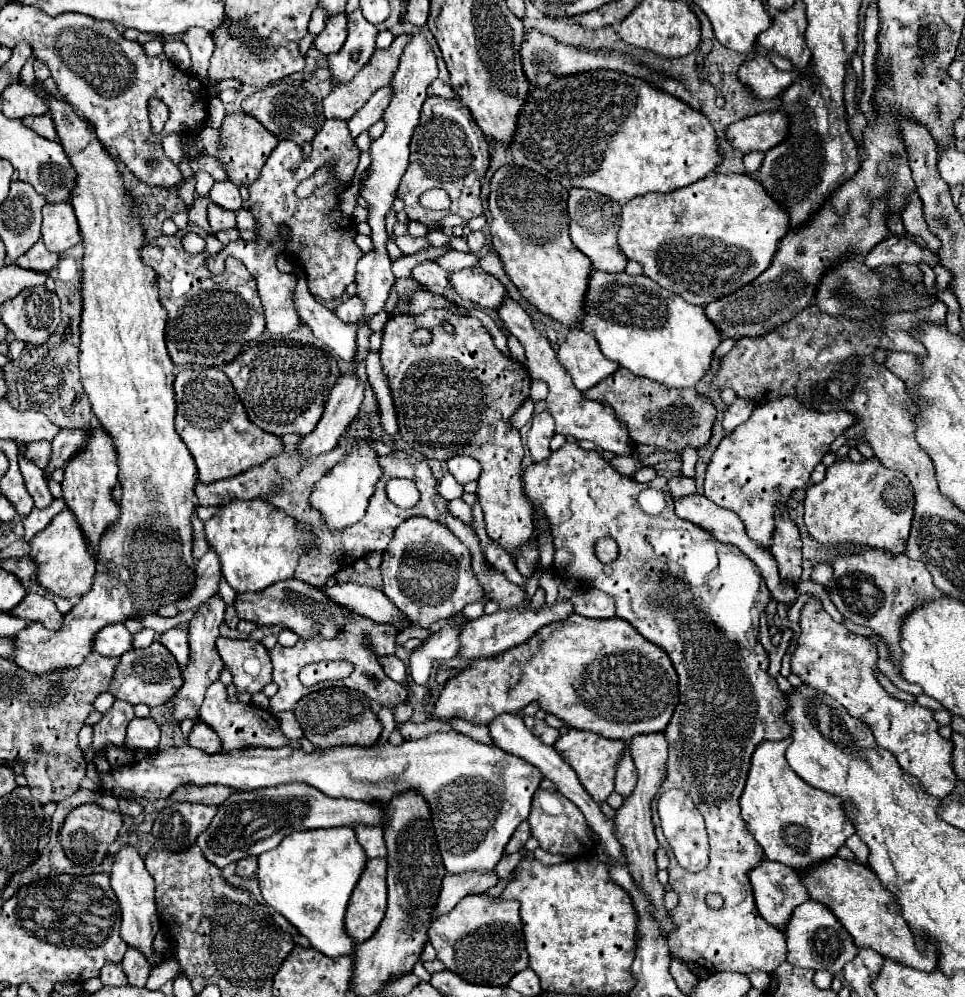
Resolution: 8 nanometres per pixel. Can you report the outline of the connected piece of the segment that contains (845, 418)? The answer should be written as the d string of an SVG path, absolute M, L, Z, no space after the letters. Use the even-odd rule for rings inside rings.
M791 395L759 403L751 417L727 435L713 453L705 475L705 497L737 513L743 519L747 533L753 535L757 543L765 543L765 547L769 547L775 505L787 505L793 489L807 485L811 471L821 463L829 445L855 423L855 413L821 413Z

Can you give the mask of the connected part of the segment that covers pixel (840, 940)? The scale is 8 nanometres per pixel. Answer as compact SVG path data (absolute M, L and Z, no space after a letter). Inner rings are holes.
M805 901L799 905L793 915L791 923L787 923L787 961L795 967L807 967L807 969L825 969L829 973L839 973L847 961L851 961L859 949L853 943L853 937L845 931L845 927L839 923L839 919L831 913L829 907L825 907L819 901Z

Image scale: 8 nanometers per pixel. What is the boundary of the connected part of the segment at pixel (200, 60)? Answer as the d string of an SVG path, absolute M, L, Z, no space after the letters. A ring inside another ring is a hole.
M193 27L191 31L183 33L183 43L189 47L189 53L191 53L193 75L201 83L205 83L205 79L207 79L207 61L215 51L213 37L207 31L203 31L199 27Z

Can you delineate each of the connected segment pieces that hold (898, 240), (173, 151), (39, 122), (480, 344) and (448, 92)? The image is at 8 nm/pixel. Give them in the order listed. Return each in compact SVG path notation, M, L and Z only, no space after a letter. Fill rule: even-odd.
M889 235L865 255L863 263L871 265L871 269L877 269L881 265L899 265L899 263L927 263L931 267L937 267L941 265L941 259L937 253L915 245L909 237Z
M171 133L162 141L162 146L165 154L175 163L179 164L183 154L181 149L181 136L176 133Z
M39 115L39 117L25 117L23 119L23 125L33 129L37 135L45 137L45 139L51 139L51 141L57 141L57 131L55 131L55 125L53 125L53 119L49 115Z
M427 309L421 315L393 315L389 317L383 329L383 345L381 345L381 365L387 373L391 395L397 409L399 419L399 435L427 459L447 461L455 455L475 457L483 473L479 477L477 499L485 513L487 535L491 541L501 545L507 553L513 555L523 543L527 543L535 535L535 507L523 491L523 445L519 431L509 427L509 417L517 411L517 407L529 397L531 379L523 363L505 357L495 345L491 333L483 327L483 323L475 317L459 317L445 309ZM443 323L451 323L455 327L455 335L445 333ZM417 327L427 327L433 331L433 341L425 347L415 347L409 343L411 333Z
M435 79L435 83L431 83L429 95L437 95L437 97L445 97L445 99L453 99L455 97L453 89L449 85L445 85L441 79Z

